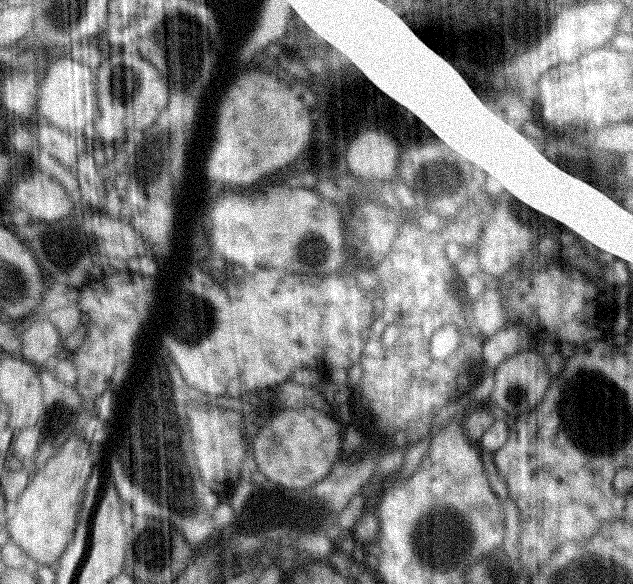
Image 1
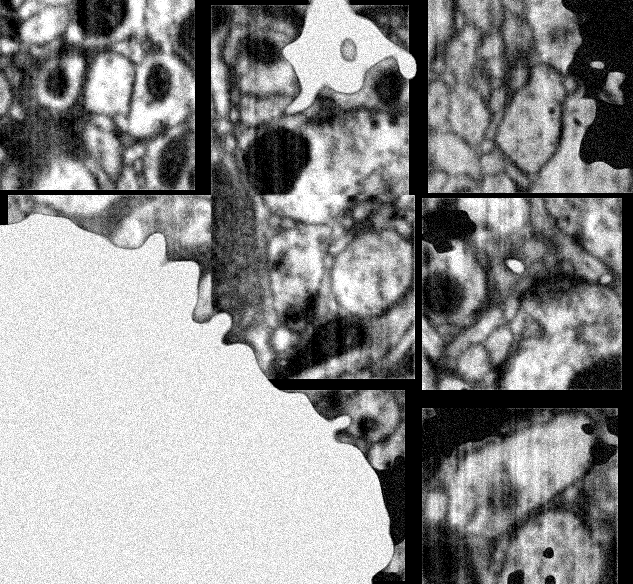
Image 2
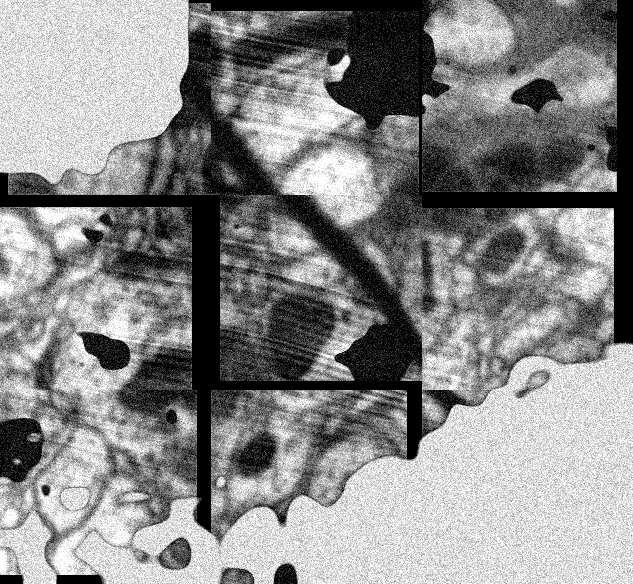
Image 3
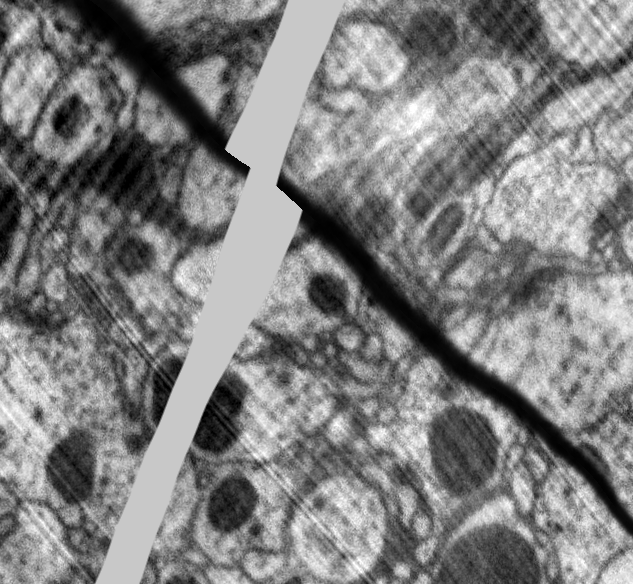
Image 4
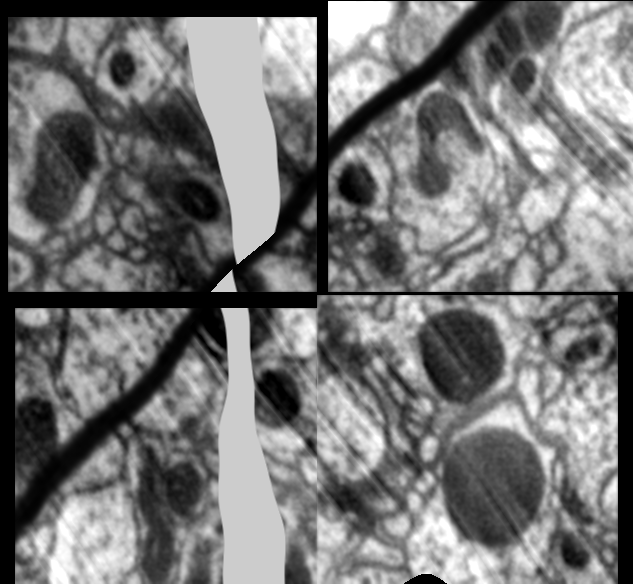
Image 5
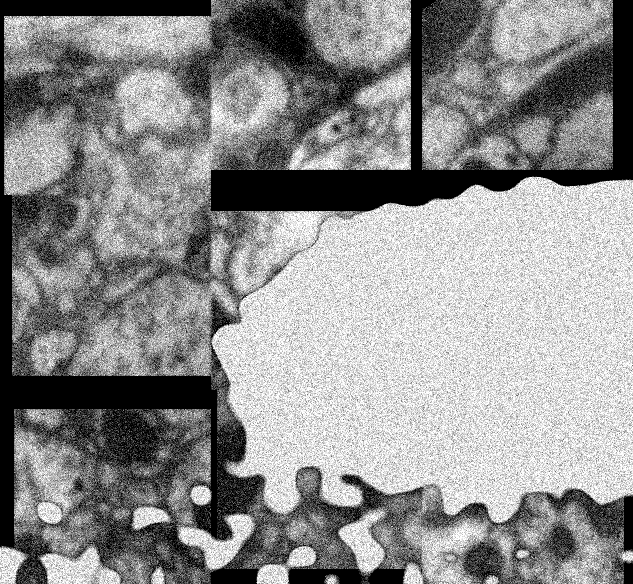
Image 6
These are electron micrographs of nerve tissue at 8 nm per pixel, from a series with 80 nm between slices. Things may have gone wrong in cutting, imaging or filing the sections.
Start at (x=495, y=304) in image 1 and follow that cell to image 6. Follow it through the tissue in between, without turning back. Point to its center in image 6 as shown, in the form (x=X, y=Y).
(x=214, y=257)

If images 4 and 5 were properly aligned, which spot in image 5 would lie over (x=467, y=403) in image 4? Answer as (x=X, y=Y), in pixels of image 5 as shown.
(x=473, y=307)

